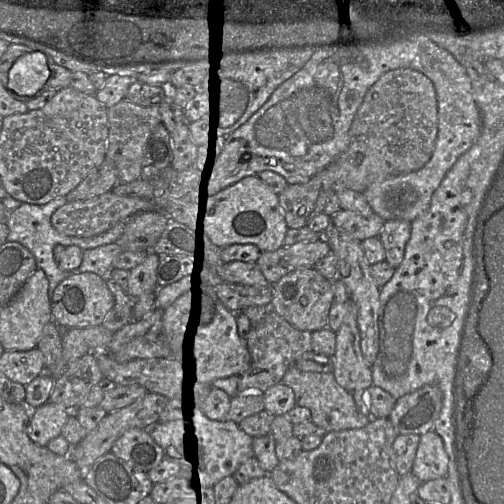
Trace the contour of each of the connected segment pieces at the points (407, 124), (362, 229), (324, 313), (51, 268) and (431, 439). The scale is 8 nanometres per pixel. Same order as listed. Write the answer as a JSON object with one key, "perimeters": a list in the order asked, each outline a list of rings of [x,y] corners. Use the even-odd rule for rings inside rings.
{"perimeters":[[[[397,69],[382,75],[367,92],[349,131],[347,149],[331,164],[303,184],[288,185],[279,201],[289,229],[306,227],[324,208],[331,192],[351,189],[363,193],[371,184],[421,169],[431,158],[437,137],[437,101],[432,82],[412,69]]],[[[343,209],[331,217],[331,225],[361,242],[368,238],[379,237],[385,222],[374,212],[364,217]]],[[[314,267],[299,268],[283,276],[273,286],[271,309],[295,328],[315,332],[328,327],[328,316],[334,302],[332,282]]],[[[58,197],[47,204],[19,204],[13,208],[7,217],[9,227],[9,235],[7,241],[16,241],[27,247],[36,258],[37,267],[42,269],[49,281],[49,294],[53,294],[55,288],[66,279],[71,273],[62,270],[54,256],[54,248],[56,245],[78,246],[83,251],[100,247],[107,244],[116,243],[124,232],[125,224],[117,223],[107,231],[93,237],[72,237],[66,236],[58,232],[52,225],[51,218],[53,214],[62,206],[68,203],[66,197]]],[[[431,430],[420,435],[412,474],[422,483],[447,477],[449,457],[439,434]]]]}

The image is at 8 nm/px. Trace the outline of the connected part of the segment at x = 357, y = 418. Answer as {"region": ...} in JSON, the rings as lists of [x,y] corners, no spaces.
{"region":[[[293,365],[287,370],[281,383],[293,390],[296,405],[308,408],[312,416],[311,421],[325,433],[362,428],[372,419],[371,416],[359,412],[352,393],[337,383],[332,372],[304,372]]]}

